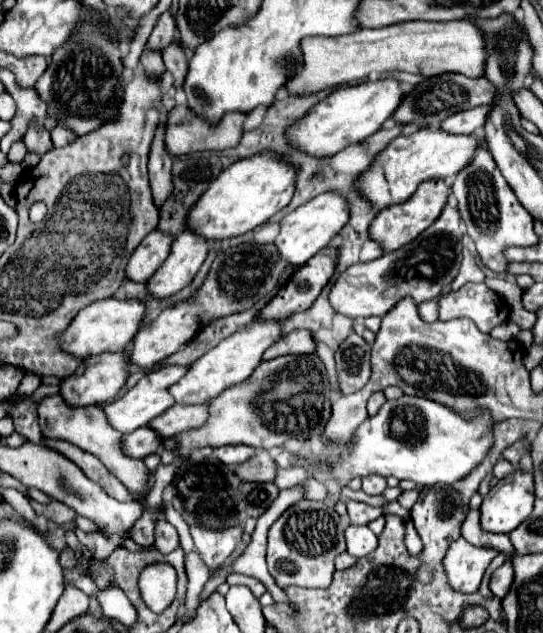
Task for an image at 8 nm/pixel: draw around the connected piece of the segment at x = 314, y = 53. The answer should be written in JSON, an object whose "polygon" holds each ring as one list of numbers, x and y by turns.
{"polygon":[[470,20,398,22,398,24,384,26,384,28,362,28,354,34,336,36,336,38,312,36,312,38,302,40,302,50,304,50,304,62,296,66,294,76,286,84,290,94,312,94,312,92,320,92,324,88,336,86,336,84,364,80,370,74,378,76,378,74,394,72,394,70,422,74,422,76,438,76,438,74,454,72,454,74,464,74,468,78,480,78,480,76,484,76,484,66,486,66,486,58,488,58,486,44,484,44,484,32]]}

